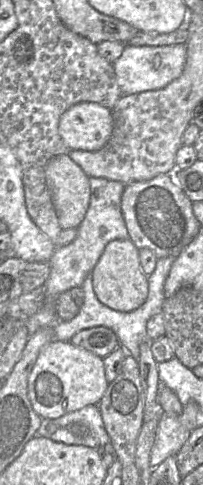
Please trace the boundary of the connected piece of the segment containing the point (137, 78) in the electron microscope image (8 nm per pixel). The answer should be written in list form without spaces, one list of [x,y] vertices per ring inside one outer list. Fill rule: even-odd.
[[[186,44],[168,46],[125,45],[121,56],[113,63],[117,83],[123,95],[132,95],[166,87],[177,79],[186,64]]]

